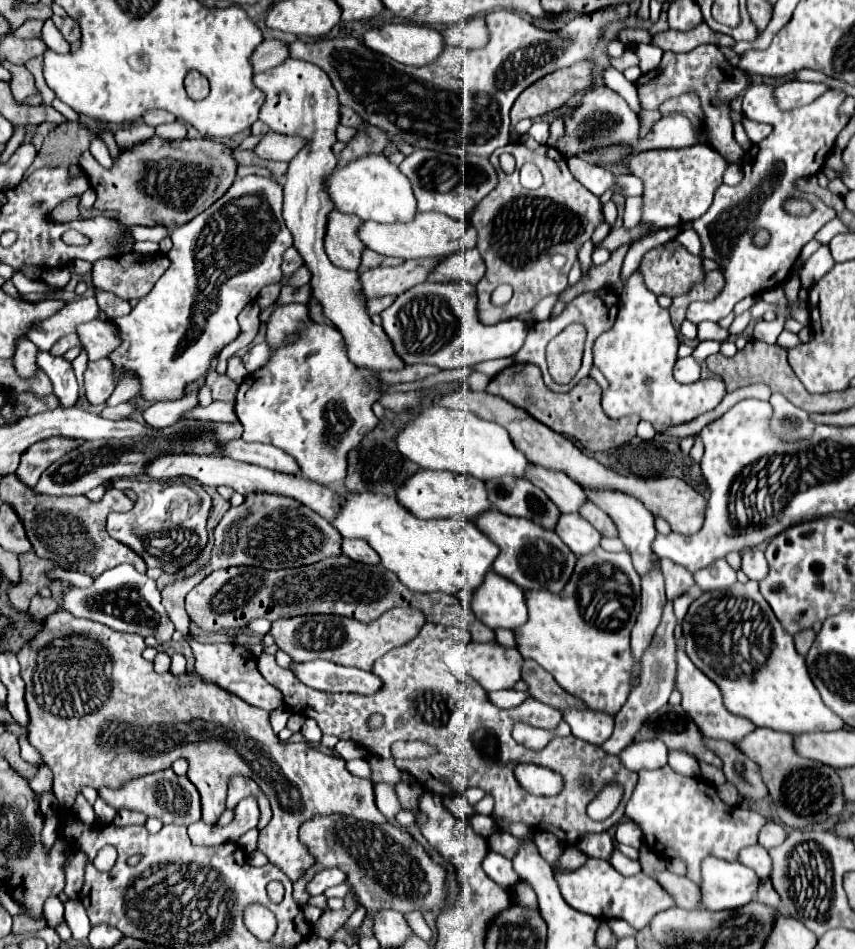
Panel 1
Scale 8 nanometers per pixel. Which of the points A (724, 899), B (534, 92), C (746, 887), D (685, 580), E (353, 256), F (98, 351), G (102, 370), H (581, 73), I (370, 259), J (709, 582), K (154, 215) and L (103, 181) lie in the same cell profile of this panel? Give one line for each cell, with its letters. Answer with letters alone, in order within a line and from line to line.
A C
B H
D
E
F
G
I
J
K L

